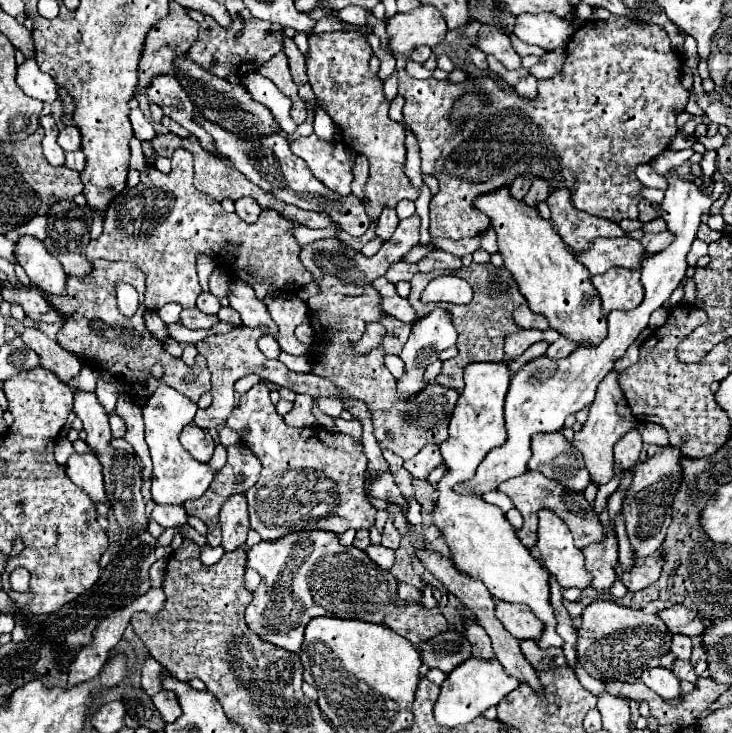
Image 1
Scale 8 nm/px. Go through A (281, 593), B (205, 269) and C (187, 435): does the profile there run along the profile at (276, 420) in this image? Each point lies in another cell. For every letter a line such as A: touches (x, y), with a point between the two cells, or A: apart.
A: touches (300, 531)
B: apart
C: apart

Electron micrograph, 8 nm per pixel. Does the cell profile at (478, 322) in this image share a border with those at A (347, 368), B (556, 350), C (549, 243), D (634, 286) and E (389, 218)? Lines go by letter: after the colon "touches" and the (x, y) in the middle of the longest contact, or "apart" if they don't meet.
A: touches (447, 387)
B: apart
C: touches (516, 283)
D: apart
E: apart

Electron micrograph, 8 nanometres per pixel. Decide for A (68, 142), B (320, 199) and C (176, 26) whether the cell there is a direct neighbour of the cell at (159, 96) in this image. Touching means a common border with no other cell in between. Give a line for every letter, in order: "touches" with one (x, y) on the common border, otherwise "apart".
A: apart
B: touches (204, 130)
C: touches (154, 79)

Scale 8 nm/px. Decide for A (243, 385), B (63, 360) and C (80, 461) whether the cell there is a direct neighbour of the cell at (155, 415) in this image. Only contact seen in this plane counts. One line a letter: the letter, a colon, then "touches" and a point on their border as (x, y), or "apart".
A: apart
B: apart
C: apart

